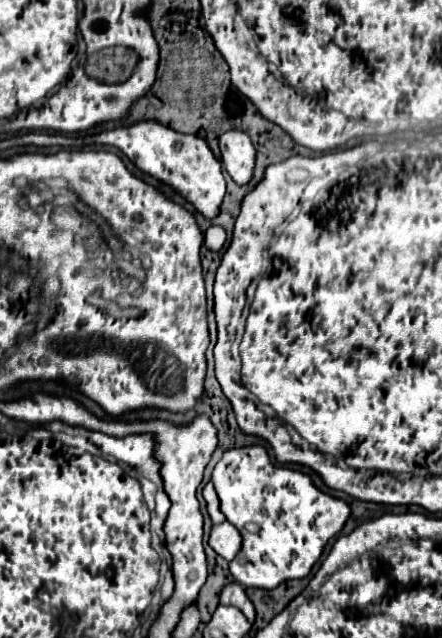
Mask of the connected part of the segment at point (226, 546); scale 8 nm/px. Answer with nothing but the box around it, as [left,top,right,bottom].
[209,522,241,562]

